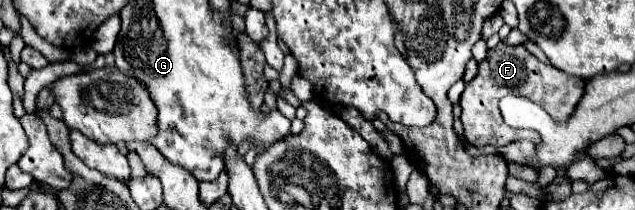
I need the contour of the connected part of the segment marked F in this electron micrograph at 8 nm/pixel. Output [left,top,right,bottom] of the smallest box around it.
[461,43,585,147]

